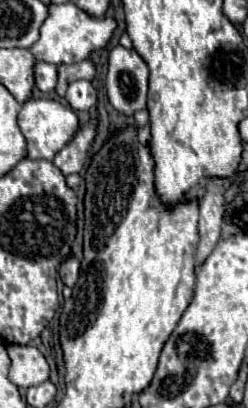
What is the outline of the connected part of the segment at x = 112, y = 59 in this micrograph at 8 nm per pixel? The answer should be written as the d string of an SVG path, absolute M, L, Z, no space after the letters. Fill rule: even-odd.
M117 46L109 54L107 96L121 116L133 116L147 104L147 64L135 50Z

